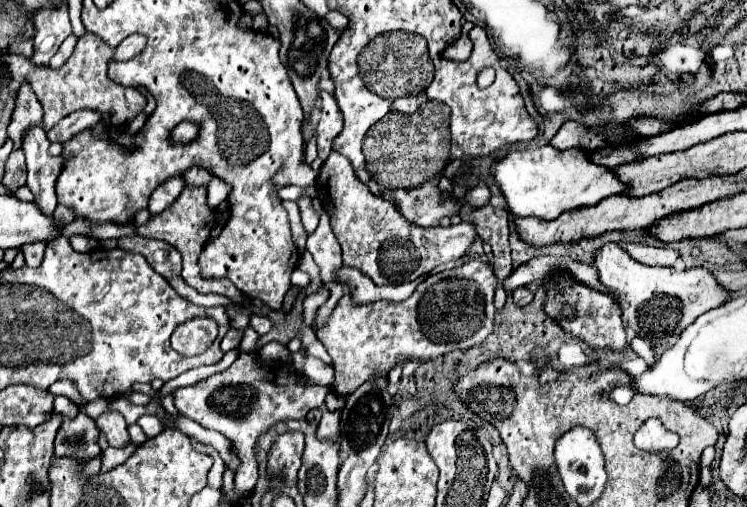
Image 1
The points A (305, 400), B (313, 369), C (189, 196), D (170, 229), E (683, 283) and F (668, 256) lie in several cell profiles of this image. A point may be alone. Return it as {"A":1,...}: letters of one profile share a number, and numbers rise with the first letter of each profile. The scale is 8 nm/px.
{"A":1,"B":2,"C":3,"D":3,"E":4,"F":5}

